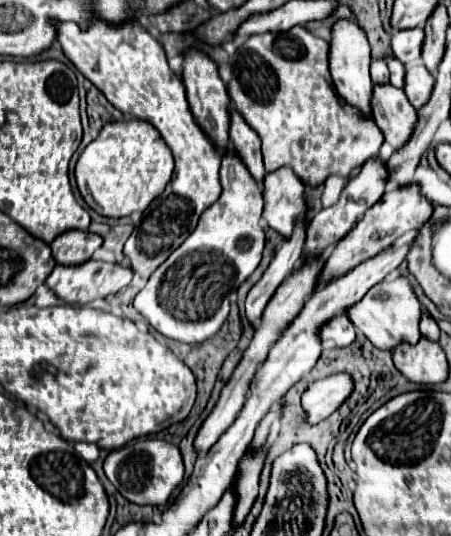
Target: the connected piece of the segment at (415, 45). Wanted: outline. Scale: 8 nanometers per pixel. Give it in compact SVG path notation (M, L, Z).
M415 27L415 29L397 31L397 33L391 37L391 51L393 51L393 55L395 55L403 65L409 65L409 63L413 63L413 61L419 59L421 43L423 43L423 29Z

